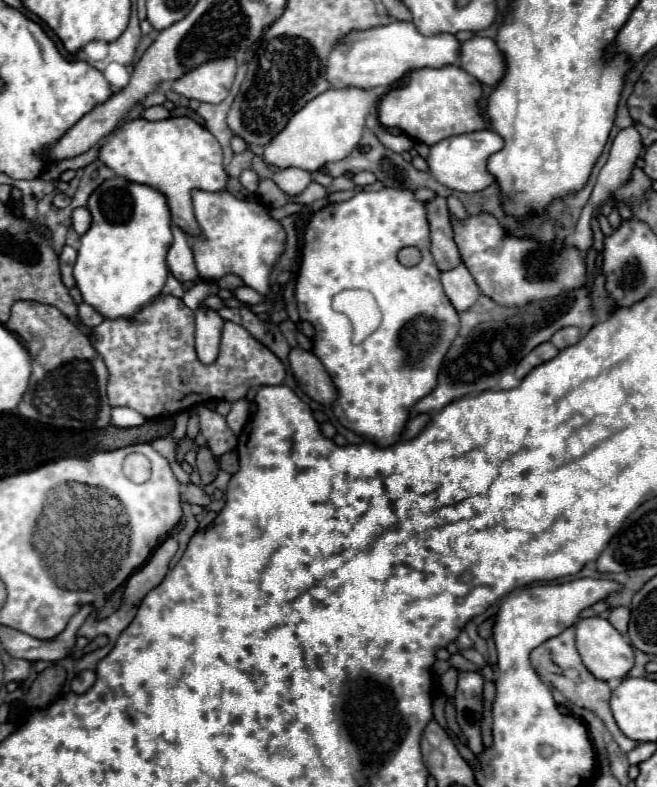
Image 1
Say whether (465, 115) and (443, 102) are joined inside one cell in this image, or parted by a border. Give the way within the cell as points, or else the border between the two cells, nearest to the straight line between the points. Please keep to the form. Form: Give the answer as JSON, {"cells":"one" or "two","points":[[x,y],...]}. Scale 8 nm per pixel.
{"cells":"one","points":[[458,114]]}

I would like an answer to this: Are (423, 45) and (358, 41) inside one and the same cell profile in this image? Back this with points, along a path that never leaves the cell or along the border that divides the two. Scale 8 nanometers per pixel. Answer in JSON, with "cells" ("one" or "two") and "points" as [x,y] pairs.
{"cells":"one","points":[[390,39]]}

